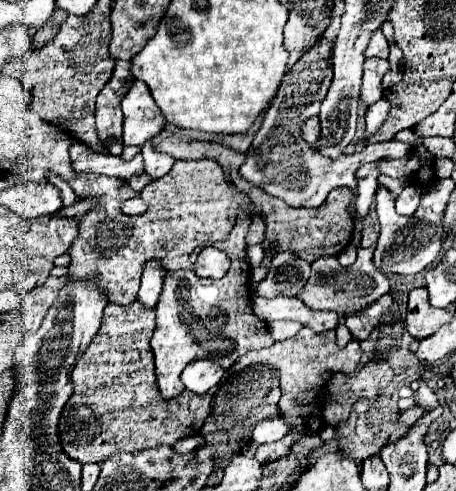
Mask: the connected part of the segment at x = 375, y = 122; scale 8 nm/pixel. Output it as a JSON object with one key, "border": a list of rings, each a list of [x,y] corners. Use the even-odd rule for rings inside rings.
{"border":[[[380,99],[380,101],[376,101],[376,103],[366,111],[366,133],[368,133],[368,135],[374,133],[374,131],[382,125],[382,121],[386,119],[388,107],[390,107],[388,101]]]}

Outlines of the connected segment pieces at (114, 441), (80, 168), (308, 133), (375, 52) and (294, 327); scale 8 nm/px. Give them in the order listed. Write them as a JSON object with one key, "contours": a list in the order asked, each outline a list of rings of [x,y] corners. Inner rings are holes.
{"contours":[[[[138,301],[126,307],[114,305],[114,303],[106,305],[98,335],[92,339],[84,357],[80,357],[80,361],[72,371],[74,393],[64,405],[58,421],[62,451],[70,459],[82,465],[102,463],[106,457],[110,457],[116,451],[138,451],[138,449],[150,449],[156,445],[174,445],[182,437],[196,435],[202,429],[204,419],[210,415],[212,395],[182,391],[174,399],[160,397],[156,375],[154,375],[154,355],[150,349],[152,333],[154,333],[154,309],[144,309]]],[[[72,141],[69,154],[72,167],[78,173],[106,173],[110,177],[130,179],[132,175],[142,173],[142,169],[144,169],[140,153],[132,161],[122,161],[106,151],[96,151],[80,141]]],[[[310,117],[304,121],[304,127],[302,127],[302,139],[310,145],[316,143],[316,139],[320,139],[320,123],[318,123],[318,117]]],[[[378,29],[376,33],[372,33],[370,37],[370,43],[366,47],[366,53],[364,57],[379,57],[382,59],[388,59],[388,51],[390,51],[390,45],[382,33],[382,29]]],[[[284,320],[274,321],[268,325],[268,329],[275,341],[293,337],[303,327],[300,322]]]]}

